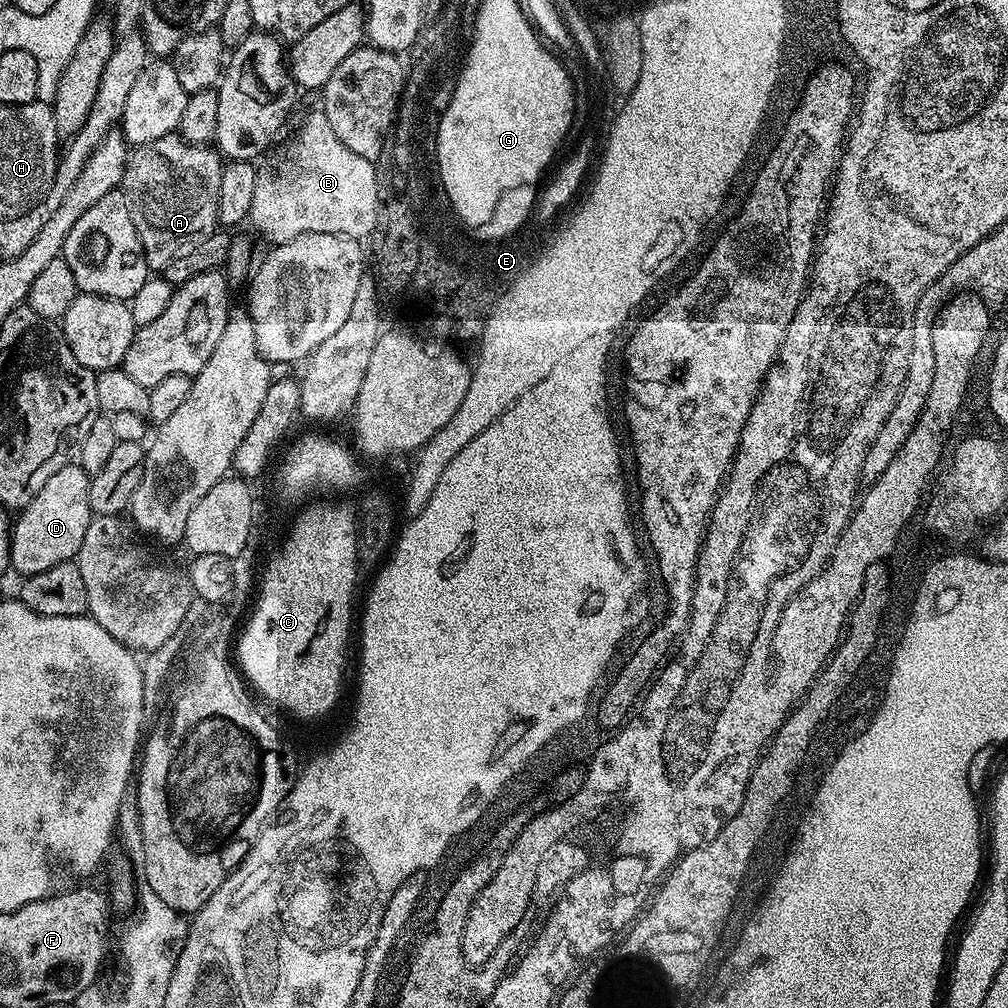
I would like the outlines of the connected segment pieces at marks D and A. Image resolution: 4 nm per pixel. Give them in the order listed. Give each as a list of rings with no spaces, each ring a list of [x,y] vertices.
[[[69,462],[57,470],[51,478],[46,481],[46,486],[34,494],[34,498],[26,507],[19,509],[17,518],[10,528],[10,539],[8,541],[8,559],[11,571],[20,572],[21,577],[42,574],[42,570],[50,570],[50,566],[58,566],[67,560],[75,561],[82,547],[82,540],[86,535],[87,527],[90,526],[93,514],[90,510],[90,477],[86,469],[80,467],[79,463]]]
[[[179,134],[131,149],[122,191],[153,273],[163,273],[170,262],[190,254],[190,250],[202,246],[210,234],[218,231],[218,186],[222,186],[224,165],[215,147],[189,144]]]

